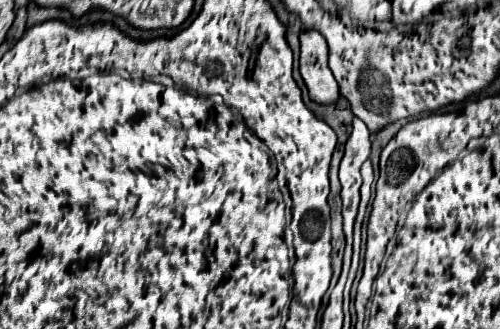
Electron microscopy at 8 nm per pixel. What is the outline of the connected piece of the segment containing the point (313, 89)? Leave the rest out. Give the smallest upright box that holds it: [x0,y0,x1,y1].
[300,29,340,105]

